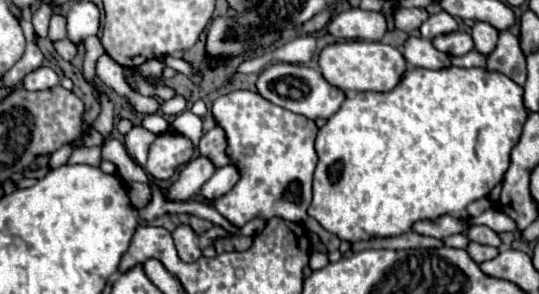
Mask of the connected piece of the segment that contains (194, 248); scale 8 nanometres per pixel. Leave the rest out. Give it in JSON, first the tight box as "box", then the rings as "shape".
{"box":[172,227,202,263],"shape":[[[178,227],[172,233],[172,237],[174,237],[174,245],[176,245],[176,251],[182,261],[192,263],[202,255],[202,251],[198,249],[198,237],[194,235],[194,231],[190,227]]]}

